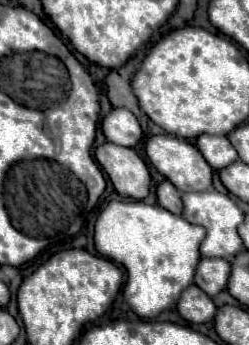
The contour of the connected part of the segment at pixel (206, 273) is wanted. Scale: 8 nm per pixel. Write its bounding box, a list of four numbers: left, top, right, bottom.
[195,257,231,297]

